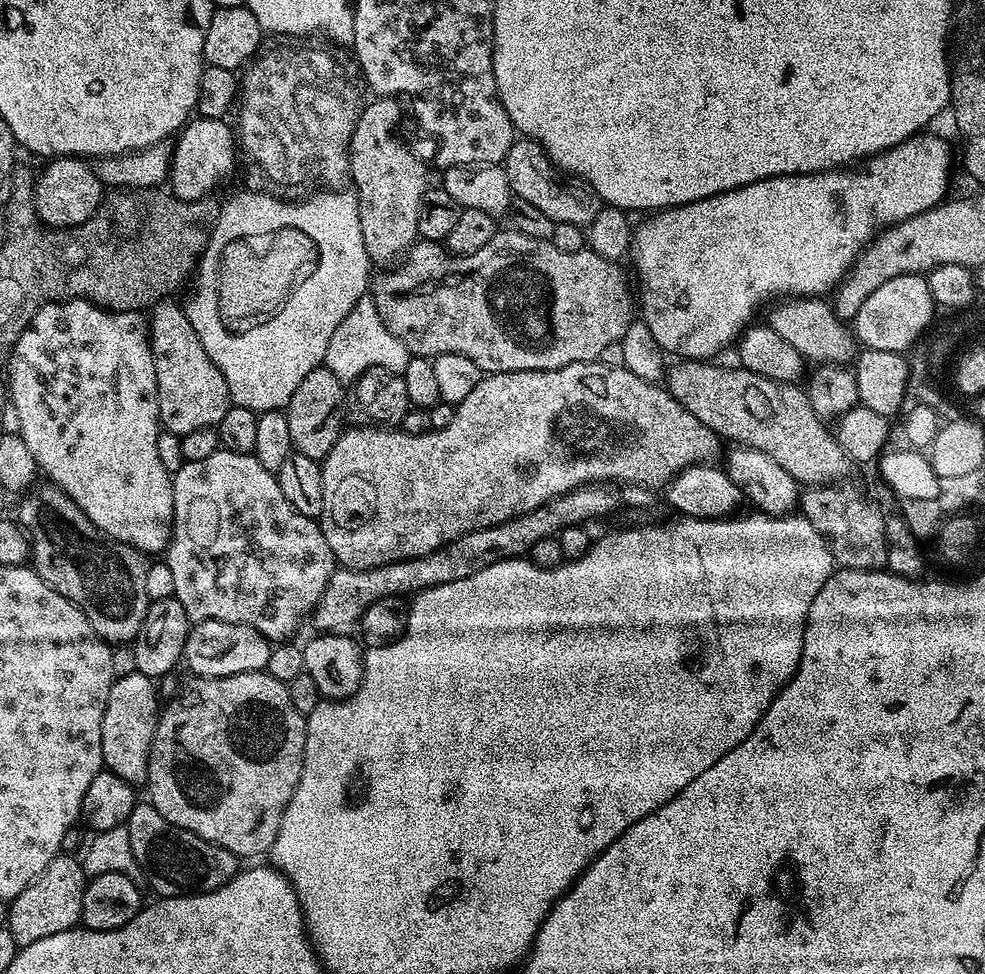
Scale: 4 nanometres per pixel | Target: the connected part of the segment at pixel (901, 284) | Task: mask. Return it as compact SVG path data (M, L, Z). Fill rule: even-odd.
M909 274L890 278L890 282L882 282L860 308L855 309L856 324L854 323L854 336L864 348L874 350L890 350L901 354L924 336L928 323L932 320L934 301L928 281L923 275Z

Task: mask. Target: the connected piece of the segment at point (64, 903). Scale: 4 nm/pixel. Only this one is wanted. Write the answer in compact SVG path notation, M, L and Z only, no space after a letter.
M75 855L55 856L50 866L42 870L40 877L30 886L26 886L26 890L22 890L22 894L18 894L7 905L6 927L10 934L14 934L17 946L39 942L42 938L50 938L54 934L62 934L77 927L84 914L82 898L85 887L86 873L83 863Z

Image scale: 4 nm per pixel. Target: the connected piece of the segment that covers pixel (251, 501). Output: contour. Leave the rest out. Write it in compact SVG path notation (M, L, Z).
M223 450L210 454L210 458L198 458L197 460L185 460L184 465L174 473L172 476L172 497L174 498L174 514L172 515L172 539L168 542L166 549L166 563L170 566L170 575L174 578L174 590L172 595L178 602L182 602L182 606L186 610L189 621L199 622L201 620L217 620L218 622L230 622L231 624L245 624L250 626L254 630L258 630L264 635L270 642L280 642L288 636L296 627L300 624L300 619L304 615L311 613L315 609L316 605L319 604L322 594L326 590L328 585L328 579L332 577L334 571L334 557L330 546L326 542L326 538L322 534L319 523L313 517L307 516L306 514L298 514L298 510L294 510L294 506L290 506L290 502L286 502L286 494L282 494L282 486L276 480L276 473L266 470L262 466L262 462L256 460L255 455L252 454L238 454L237 452L225 452Z

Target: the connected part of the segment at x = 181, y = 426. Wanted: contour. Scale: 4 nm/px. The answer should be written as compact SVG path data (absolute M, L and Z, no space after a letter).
M165 298L153 304L150 309L150 343L152 346L152 361L154 362L154 374L156 375L156 393L160 403L160 423L169 432L177 436L190 434L190 430L202 430L203 428L216 428L222 422L222 414L230 406L230 397L226 378L222 370L210 358L210 354L202 346L194 326L190 322L187 311L175 304L175 299Z

